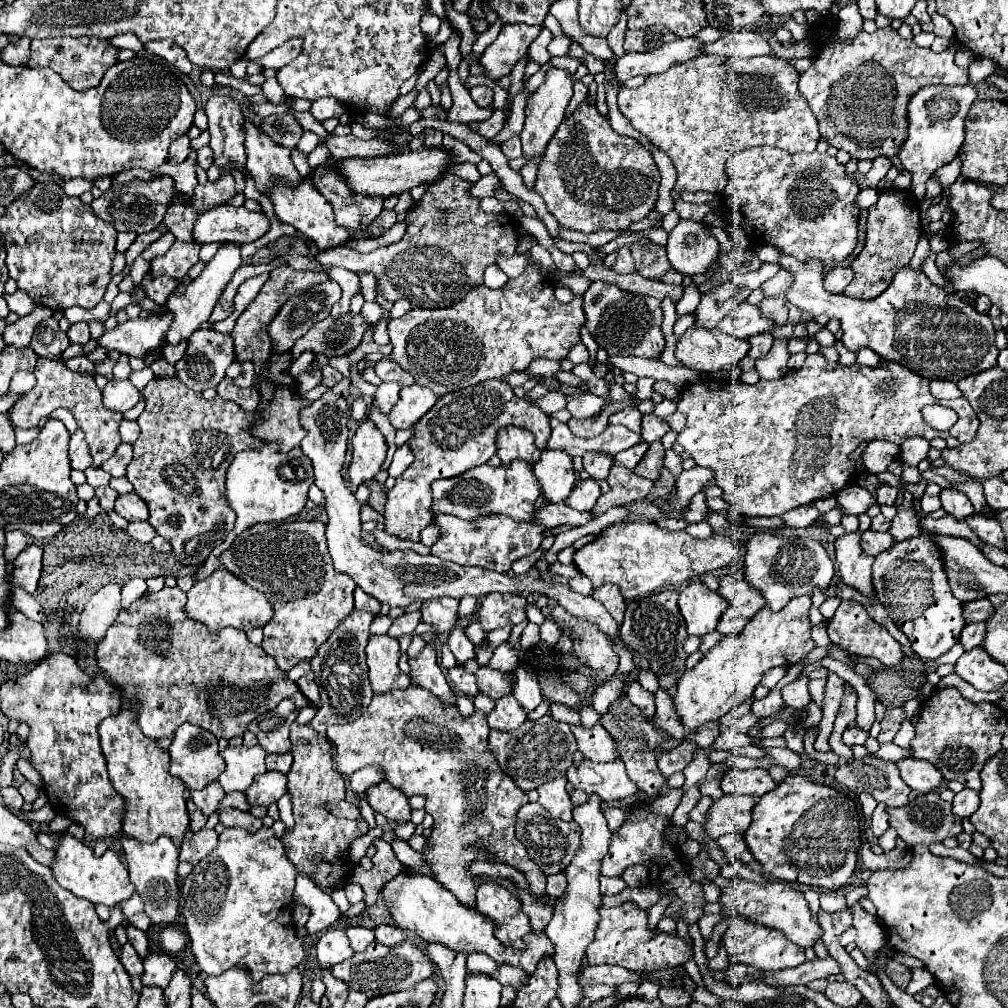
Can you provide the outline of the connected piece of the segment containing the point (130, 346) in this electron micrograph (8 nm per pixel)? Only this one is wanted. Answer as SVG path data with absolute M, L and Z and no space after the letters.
M172 314L152 316L152 318L136 318L116 328L104 330L104 334L96 340L98 346L106 350L118 350L128 356L144 356L150 348L156 348L164 338L168 324L172 322Z

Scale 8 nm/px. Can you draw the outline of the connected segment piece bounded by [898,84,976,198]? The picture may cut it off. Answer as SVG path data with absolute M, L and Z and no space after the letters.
M928 86L922 88L908 104L908 140L902 144L898 158L912 174L912 192L922 198L926 194L926 180L944 164L952 162L964 142L964 120L972 102L976 100L976 88L966 86Z

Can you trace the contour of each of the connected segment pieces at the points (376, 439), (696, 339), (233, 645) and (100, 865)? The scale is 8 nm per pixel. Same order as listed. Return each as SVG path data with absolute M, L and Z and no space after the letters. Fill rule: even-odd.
M360 420L358 430L352 438L352 460L348 466L348 480L352 486L360 486L372 480L386 458L386 442L380 430L368 420Z
M700 326L688 328L676 346L676 358L698 372L716 372L736 366L750 350L750 342L728 336L720 330L704 330Z
M164 586L160 592L144 592L144 596L120 610L118 618L98 644L98 666L126 692L128 698L136 698L140 702L138 724L144 736L150 738L174 736L180 724L190 722L212 732L216 738L230 740L234 736L242 736L258 714L270 712L284 698L290 698L298 708L308 704L300 688L288 680L286 672L276 668L272 658L260 646L246 638L246 632L234 628L210 632L204 624L188 618L186 594L178 586Z
M68 832L62 834L58 848L54 850L54 864L52 864L52 874L56 882L72 892L78 898L84 898L92 904L104 904L104 906L114 906L118 902L128 900L134 894L134 884L128 878L128 870L122 864L120 856L112 850L106 850L100 858L94 856L92 848L70 836Z

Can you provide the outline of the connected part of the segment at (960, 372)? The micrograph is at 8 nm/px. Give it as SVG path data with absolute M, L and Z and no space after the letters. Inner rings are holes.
M780 256L778 260L782 270L788 270L794 274L794 282L786 292L786 300L800 308L806 310L814 316L820 314L828 314L830 318L840 318L842 320L842 330L844 330L844 340L842 344L846 346L846 350L850 352L858 352L860 348L870 348L876 354L880 354L886 360L898 362L902 366L906 366L908 370L932 380L952 380L958 382L966 376L984 372L992 366L996 366L996 358L998 358L998 348L994 344L994 326L992 320L984 314L978 314L976 308L968 302L964 302L962 298L948 294L944 288L932 284L928 280L928 276L922 270L912 270L910 266L904 266L896 272L892 284L888 290L884 290L880 294L880 298L874 300L858 300L858 298L850 298L844 294L828 294L822 286L824 282L824 266L820 260L806 260L800 262L792 256Z

